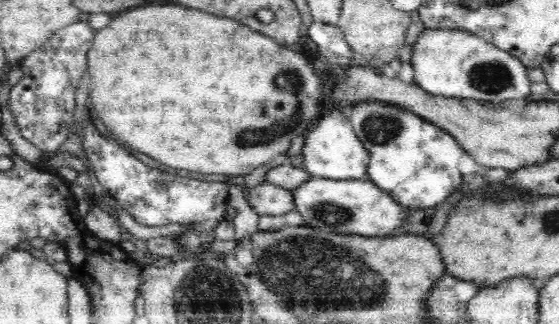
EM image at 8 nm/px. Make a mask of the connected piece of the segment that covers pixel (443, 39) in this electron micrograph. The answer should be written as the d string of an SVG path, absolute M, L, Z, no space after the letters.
M426 28L413 45L414 83L434 95L464 97L494 105L510 99L531 99L527 67L513 55L480 36L452 28Z

